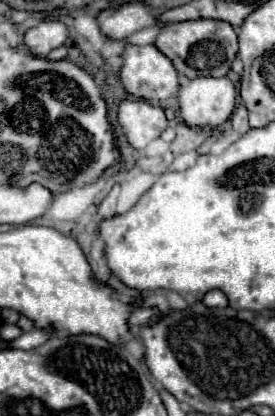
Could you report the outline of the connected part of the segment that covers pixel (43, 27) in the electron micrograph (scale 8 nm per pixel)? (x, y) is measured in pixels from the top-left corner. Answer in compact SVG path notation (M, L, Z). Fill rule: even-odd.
M46 20L30 28L24 36L24 42L32 54L46 56L50 50L64 46L66 38L68 38L68 28L64 26L64 22Z

